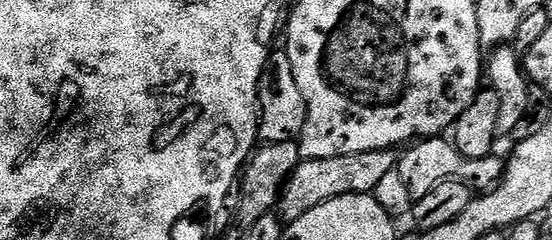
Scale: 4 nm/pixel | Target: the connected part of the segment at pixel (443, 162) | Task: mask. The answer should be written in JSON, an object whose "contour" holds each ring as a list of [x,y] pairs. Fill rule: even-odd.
{"contour":[[[433,137],[413,142],[403,154],[398,159],[398,170],[402,182],[406,184],[406,193],[410,193],[413,201],[426,197],[426,193],[430,193],[430,189],[434,189],[448,179],[467,183],[476,193],[491,191],[504,176],[506,166],[505,160],[503,158],[496,159],[495,154],[487,155],[485,159],[466,157],[457,149],[455,143],[444,137]]]}

